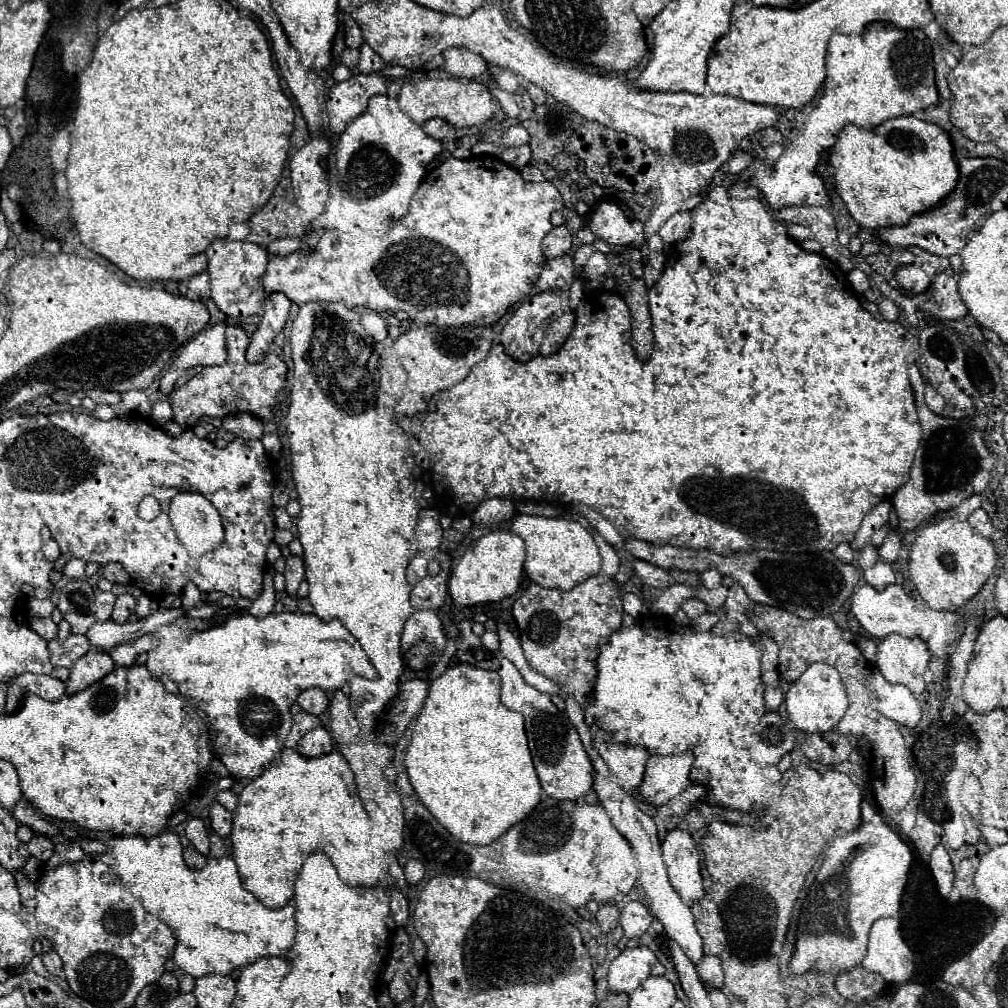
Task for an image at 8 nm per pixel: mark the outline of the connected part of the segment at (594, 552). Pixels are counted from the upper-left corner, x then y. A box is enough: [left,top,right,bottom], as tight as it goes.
[511,515,603,589]

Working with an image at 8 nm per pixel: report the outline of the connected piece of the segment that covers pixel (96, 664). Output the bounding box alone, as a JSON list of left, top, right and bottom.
[67,649,113,695]

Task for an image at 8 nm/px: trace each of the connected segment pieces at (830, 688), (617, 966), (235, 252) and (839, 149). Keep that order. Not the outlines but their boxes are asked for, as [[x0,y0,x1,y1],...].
[[785,663,847,733],[609,947,657,993],[209,239,267,317],[823,115,957,231]]

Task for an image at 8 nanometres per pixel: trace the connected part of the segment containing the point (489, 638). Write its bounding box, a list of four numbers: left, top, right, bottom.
[481,631,499,653]

